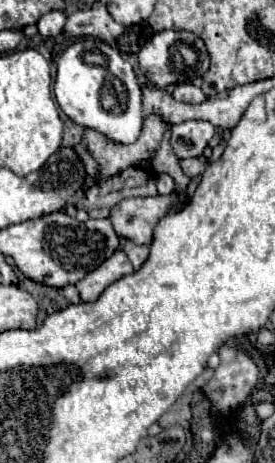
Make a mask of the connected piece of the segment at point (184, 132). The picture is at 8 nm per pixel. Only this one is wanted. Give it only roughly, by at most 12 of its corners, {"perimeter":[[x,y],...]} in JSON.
{"perimeter":[[207,121],[171,127],[179,159],[197,157],[215,135]]}

